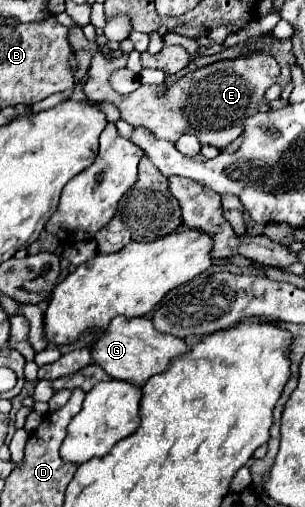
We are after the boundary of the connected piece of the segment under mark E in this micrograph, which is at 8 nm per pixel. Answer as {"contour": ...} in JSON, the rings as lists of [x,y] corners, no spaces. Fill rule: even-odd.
{"contour":[[[100,52],[94,54],[90,76],[84,84],[84,92],[90,100],[112,102],[120,110],[122,120],[130,122],[132,126],[148,128],[160,140],[176,142],[184,134],[196,134],[200,144],[216,146],[218,150],[230,146],[244,132],[244,120],[248,116],[270,110],[270,102],[266,100],[264,92],[276,82],[280,74],[280,66],[272,56],[266,52],[254,52],[254,56],[222,60],[198,68],[172,84],[140,86],[140,90],[122,96],[112,90],[110,74],[125,68],[129,55],[124,53],[116,58],[116,54],[118,52],[112,52],[110,58],[102,56]]]}

